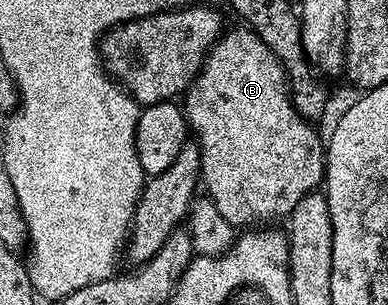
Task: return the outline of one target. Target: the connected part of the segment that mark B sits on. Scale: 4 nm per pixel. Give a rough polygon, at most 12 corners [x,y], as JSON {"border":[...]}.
{"border":[[225,30],[182,96],[233,228],[323,184],[326,143],[283,62]]}

